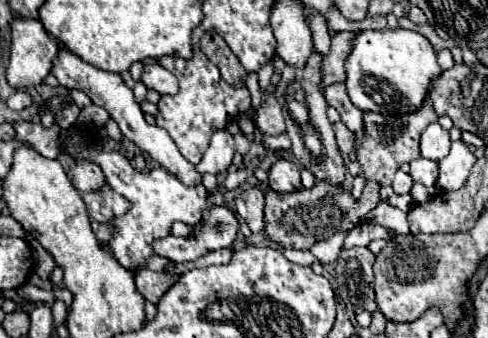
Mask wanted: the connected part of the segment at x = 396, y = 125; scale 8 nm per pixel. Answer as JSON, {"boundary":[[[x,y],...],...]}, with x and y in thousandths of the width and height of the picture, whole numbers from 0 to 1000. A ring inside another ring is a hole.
{"boundary":[[[871,299],[871,317],[846,340],[822,340],[822,346],[793,346],[773,334],[748,334],[748,399],[732,441],[732,476],[744,494],[744,524],[752,536],[768,536],[777,547],[801,547],[809,506],[846,470],[859,470],[859,405],[863,388],[895,358],[895,340],[879,299]]]}

